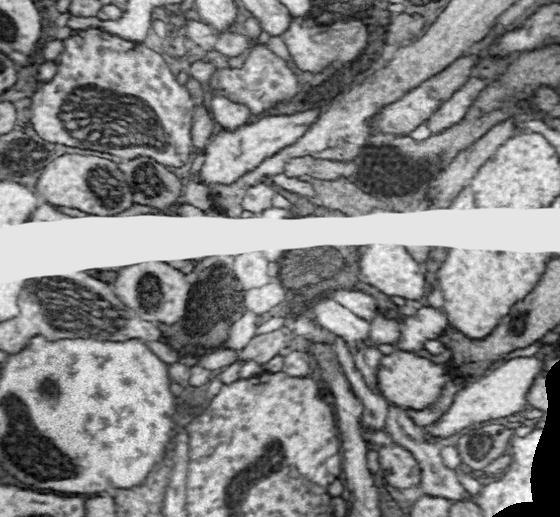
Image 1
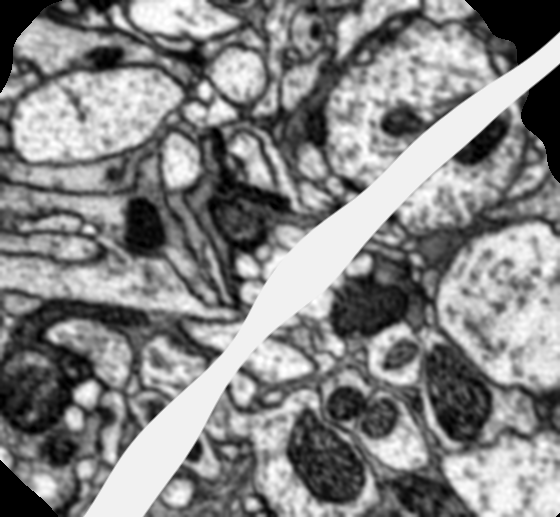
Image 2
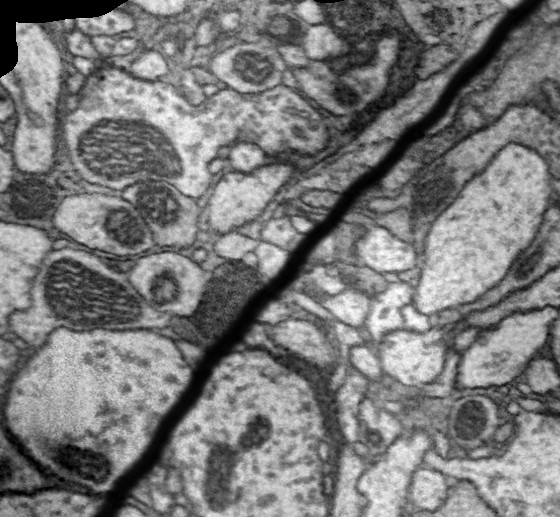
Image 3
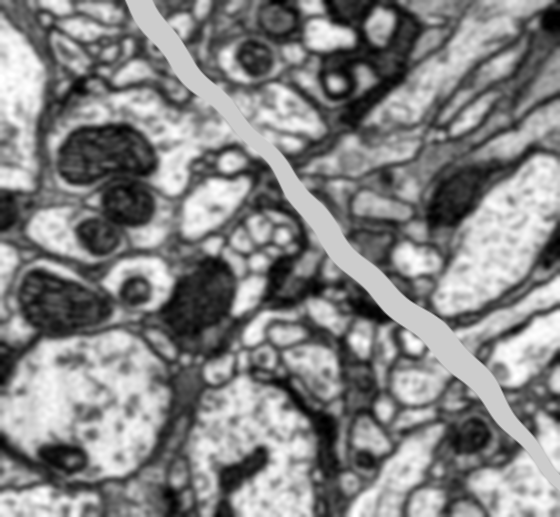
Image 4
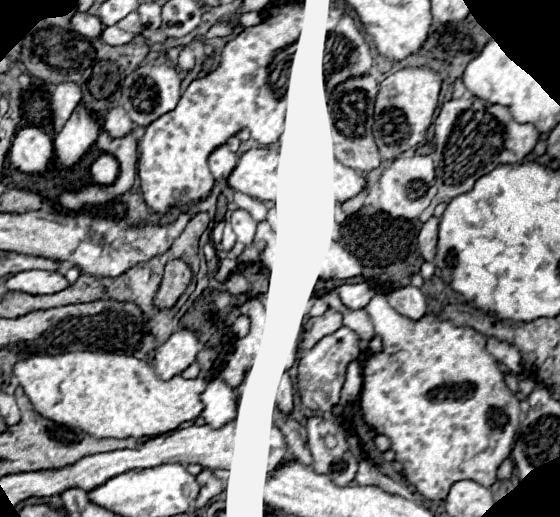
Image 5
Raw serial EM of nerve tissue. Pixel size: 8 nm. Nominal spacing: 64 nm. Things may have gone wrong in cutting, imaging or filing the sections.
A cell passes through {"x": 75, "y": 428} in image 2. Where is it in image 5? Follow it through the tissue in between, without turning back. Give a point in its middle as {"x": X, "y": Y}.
{"x": 66, "y": 97}

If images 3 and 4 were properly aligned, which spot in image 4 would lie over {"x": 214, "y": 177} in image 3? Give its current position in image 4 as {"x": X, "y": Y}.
{"x": 194, "y": 176}

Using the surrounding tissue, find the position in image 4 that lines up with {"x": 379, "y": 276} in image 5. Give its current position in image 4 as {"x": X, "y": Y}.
{"x": 224, "y": 330}

